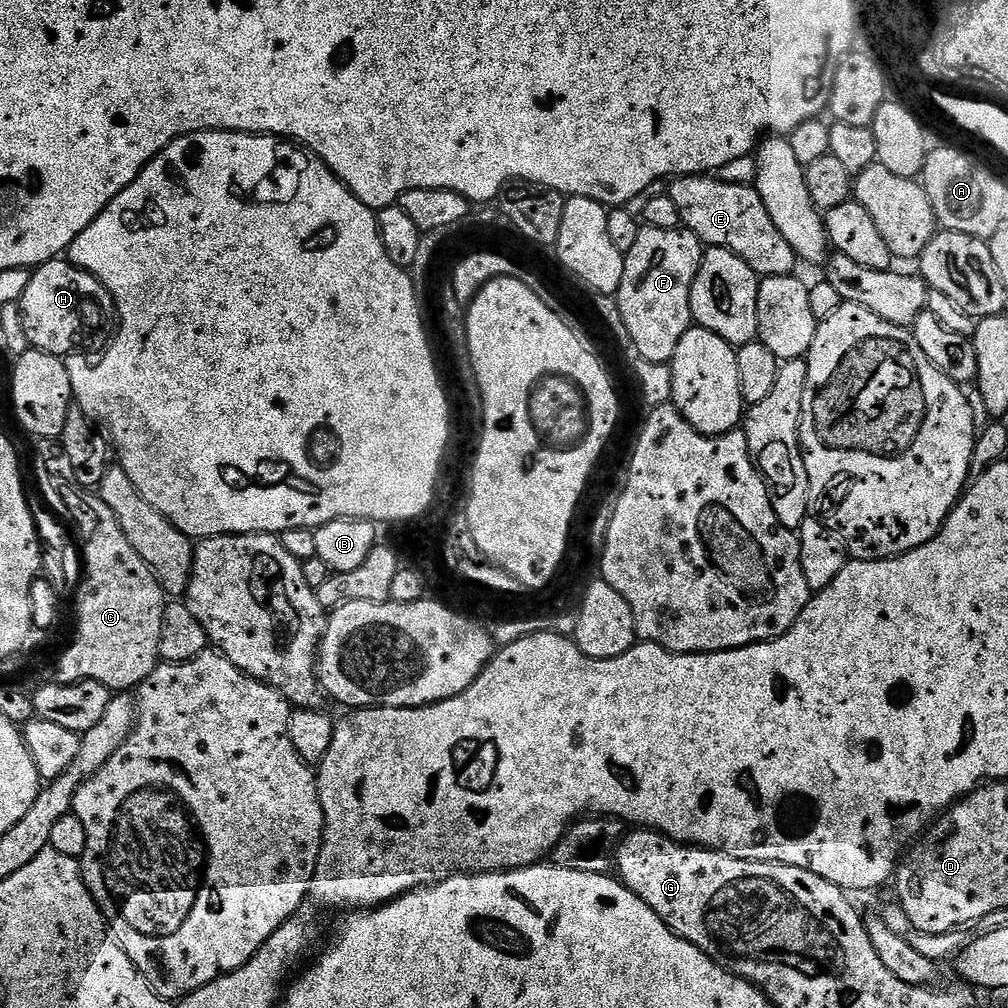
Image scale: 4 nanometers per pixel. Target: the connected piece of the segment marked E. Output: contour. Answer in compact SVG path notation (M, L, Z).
M708 174L676 178L671 184L672 189L667 189L666 195L678 206L681 225L693 232L701 244L738 254L761 278L790 276L797 271L798 258L790 242L774 226L774 218L770 218L770 210L766 210L766 202L762 202L755 187L722 182Z

